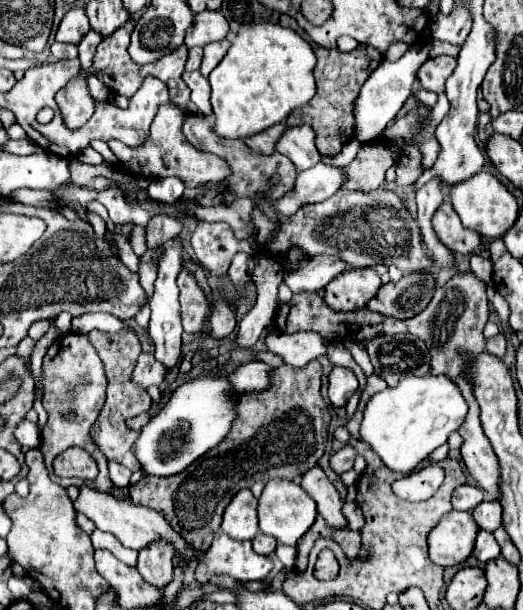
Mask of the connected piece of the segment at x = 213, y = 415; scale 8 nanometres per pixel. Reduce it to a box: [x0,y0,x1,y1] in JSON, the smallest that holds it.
[132,363,236,477]

